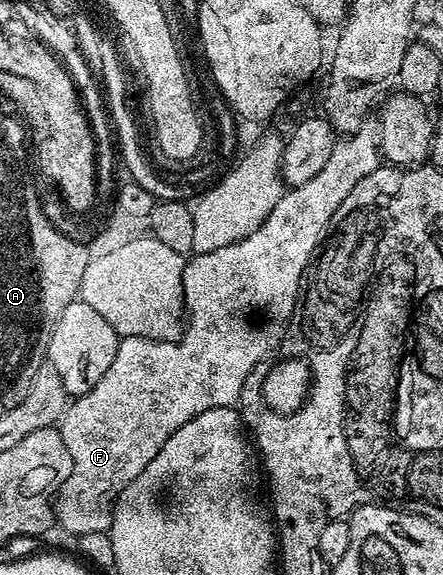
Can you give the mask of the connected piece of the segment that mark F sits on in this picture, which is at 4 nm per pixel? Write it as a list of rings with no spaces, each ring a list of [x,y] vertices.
[[[364,127],[344,136],[333,147],[329,163],[325,163],[309,183],[288,188],[270,215],[260,221],[248,237],[217,247],[217,251],[195,253],[184,264],[183,307],[187,330],[183,338],[176,345],[170,339],[122,338],[109,371],[105,371],[85,395],[74,398],[58,422],[59,434],[65,439],[65,447],[69,447],[69,459],[73,459],[73,471],[55,498],[58,528],[72,533],[75,539],[89,533],[108,532],[115,514],[115,502],[123,494],[123,487],[137,479],[137,475],[157,459],[157,451],[165,447],[168,439],[185,427],[185,423],[201,415],[201,411],[231,407],[238,402],[241,391],[248,384],[247,376],[282,339],[283,324],[292,320],[291,293],[300,292],[305,274],[317,250],[324,244],[327,226],[331,224],[337,207],[341,207],[345,195],[349,195],[349,191],[353,191],[353,187],[357,187],[357,183],[378,169],[380,164],[381,141],[376,130],[374,133],[370,127]]]

